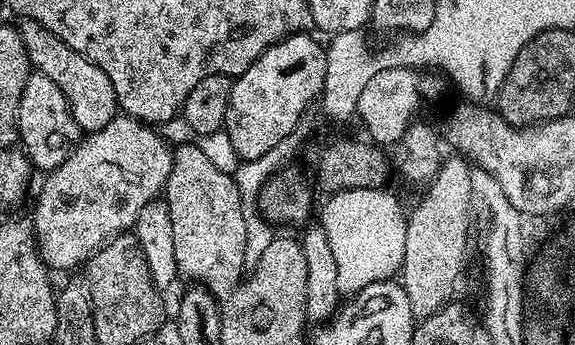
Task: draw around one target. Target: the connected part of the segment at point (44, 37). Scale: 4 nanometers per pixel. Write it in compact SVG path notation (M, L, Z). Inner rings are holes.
M25 18L19 23L18 29L22 44L26 44L26 56L32 61L33 71L42 76L50 76L50 80L54 80L54 84L62 88L81 131L91 132L106 128L106 124L110 124L110 120L114 120L120 110L114 84L110 84L110 76L106 76L102 68L90 64L86 56L74 52L70 44L58 40L58 36L54 36L50 28L38 24L38 20Z

